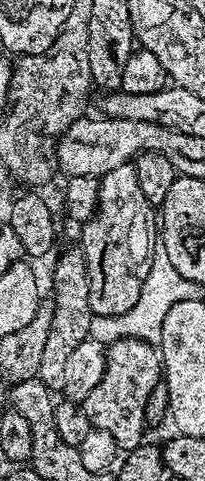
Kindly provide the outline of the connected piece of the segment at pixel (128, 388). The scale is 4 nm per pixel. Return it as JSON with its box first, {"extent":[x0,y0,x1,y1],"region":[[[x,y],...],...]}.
{"extent":[83,338,163,452],"region":[[[121,338],[108,344],[106,369],[102,380],[85,397],[83,406],[93,428],[98,427],[115,437],[122,452],[142,446],[145,435],[145,406],[163,379],[163,364],[156,346],[147,340]]]}

